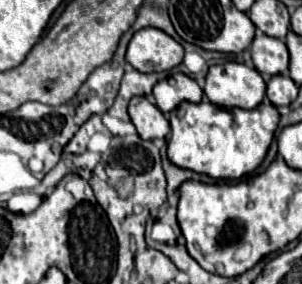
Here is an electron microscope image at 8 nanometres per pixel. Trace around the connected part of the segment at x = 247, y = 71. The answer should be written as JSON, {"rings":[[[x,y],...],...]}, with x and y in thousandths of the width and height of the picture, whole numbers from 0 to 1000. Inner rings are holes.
{"rings":[[[752,218],[692,239],[672,324],[712,373],[831,387],[871,359],[877,289],[844,239]]]}

